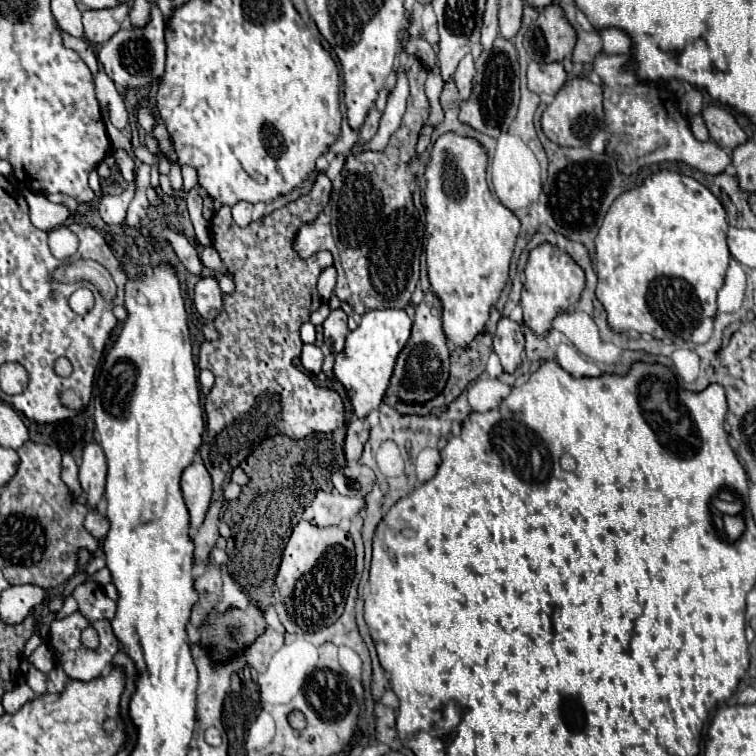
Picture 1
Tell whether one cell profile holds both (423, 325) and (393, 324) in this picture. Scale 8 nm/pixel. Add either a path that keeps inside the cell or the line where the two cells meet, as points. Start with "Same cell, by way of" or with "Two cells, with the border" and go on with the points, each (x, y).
Two cells, with the border (384, 399), (397, 357), (411, 336), (413, 326), (412, 315)

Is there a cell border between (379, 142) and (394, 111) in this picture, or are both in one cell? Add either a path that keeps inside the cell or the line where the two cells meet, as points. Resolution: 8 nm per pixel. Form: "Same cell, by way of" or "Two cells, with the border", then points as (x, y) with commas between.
Same cell, by way of (389, 126)

